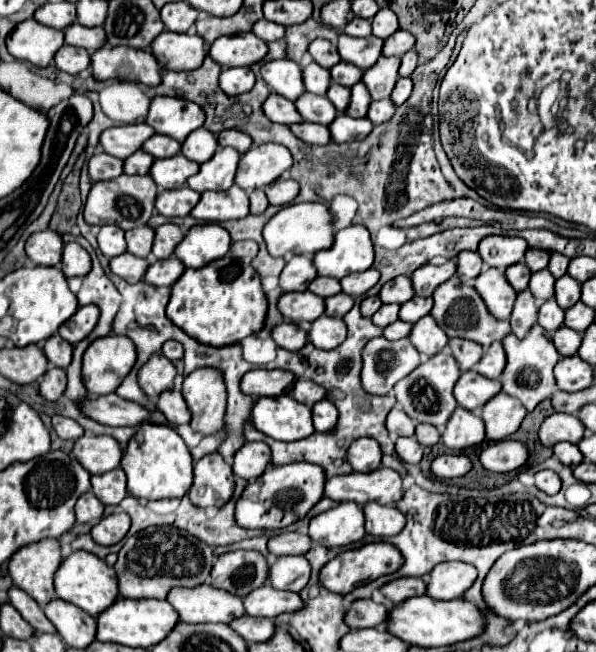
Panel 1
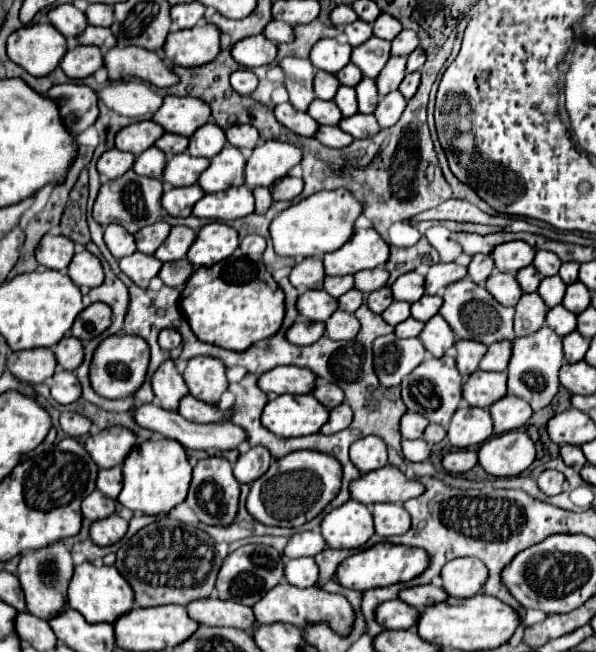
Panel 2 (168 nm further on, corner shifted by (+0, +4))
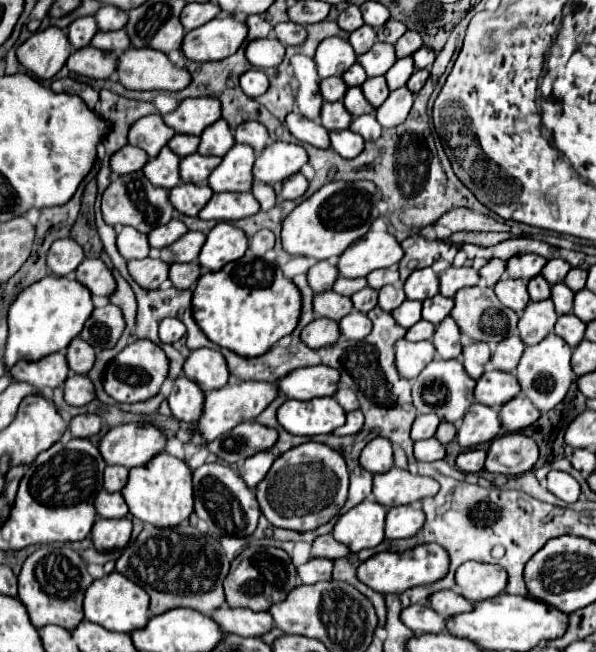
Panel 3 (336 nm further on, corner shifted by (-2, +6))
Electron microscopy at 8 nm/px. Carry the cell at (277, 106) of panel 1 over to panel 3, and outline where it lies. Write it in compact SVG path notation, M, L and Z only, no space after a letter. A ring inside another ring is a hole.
M289 113L285 119L285 125L289 127L289 131L295 139L299 139L303 143L311 143L321 149L329 147L329 131L323 129L321 123L311 121L299 113Z

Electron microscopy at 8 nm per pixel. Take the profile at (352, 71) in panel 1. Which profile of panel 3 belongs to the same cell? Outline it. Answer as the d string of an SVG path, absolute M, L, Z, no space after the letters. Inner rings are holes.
M359 63L351 65L351 69L343 75L343 81L345 81L349 87L359 87L359 85L365 83L365 79L367 79L365 69L363 69Z

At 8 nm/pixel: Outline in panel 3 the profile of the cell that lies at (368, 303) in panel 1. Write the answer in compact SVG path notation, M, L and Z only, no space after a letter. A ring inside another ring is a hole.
M385 285L383 289L379 289L379 307L383 311L393 311L395 307L401 305L401 301L405 299L405 293L403 293L403 287L397 287L397 285Z

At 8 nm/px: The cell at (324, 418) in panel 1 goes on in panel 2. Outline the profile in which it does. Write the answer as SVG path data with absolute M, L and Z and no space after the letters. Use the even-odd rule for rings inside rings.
M341 403L339 407L331 409L329 421L325 423L325 427L321 427L321 433L323 433L323 435L339 433L339 431L343 431L345 427L349 427L351 419L353 419L353 411L351 411L351 407L347 407L347 403Z

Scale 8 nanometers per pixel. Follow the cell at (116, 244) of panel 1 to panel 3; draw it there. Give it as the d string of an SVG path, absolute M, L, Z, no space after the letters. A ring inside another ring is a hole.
M123 227L121 233L117 235L117 249L119 249L121 257L127 261L129 259L143 259L149 255L147 237L131 227Z

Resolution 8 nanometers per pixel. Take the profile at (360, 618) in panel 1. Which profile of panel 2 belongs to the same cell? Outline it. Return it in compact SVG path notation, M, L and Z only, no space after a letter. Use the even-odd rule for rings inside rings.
M401 599L377 607L377 623L385 629L411 629L417 625L417 615L421 615L421 611Z

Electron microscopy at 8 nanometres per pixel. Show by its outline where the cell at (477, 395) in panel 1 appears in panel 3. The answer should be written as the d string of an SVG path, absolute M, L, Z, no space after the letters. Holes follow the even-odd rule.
M485 371L475 385L475 399L487 407L499 407L519 393L519 383L513 373Z

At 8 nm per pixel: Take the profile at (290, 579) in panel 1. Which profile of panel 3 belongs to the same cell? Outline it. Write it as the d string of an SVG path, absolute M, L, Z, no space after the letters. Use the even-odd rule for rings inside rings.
M309 559L307 563L297 567L297 575L301 583L319 583L331 579L333 561L331 559Z

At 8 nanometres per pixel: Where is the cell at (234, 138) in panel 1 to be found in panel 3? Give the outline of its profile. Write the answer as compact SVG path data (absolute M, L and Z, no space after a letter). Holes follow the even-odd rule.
M245 121L243 125L239 125L235 129L235 141L237 143L247 143L251 145L257 153L263 151L263 147L267 145L269 141L269 135L267 135L267 129L255 121Z

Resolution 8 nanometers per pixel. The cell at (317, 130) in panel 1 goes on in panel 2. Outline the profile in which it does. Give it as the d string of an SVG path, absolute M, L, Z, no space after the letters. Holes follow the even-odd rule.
M319 127L317 131L317 141L321 141L323 145L327 147L333 147L333 149L341 149L341 147L347 147L349 143L353 143L353 137L345 131L341 131L339 127Z

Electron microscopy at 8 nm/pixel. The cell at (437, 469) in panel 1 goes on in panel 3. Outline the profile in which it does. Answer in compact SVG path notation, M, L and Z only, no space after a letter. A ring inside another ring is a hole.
M469 449L457 455L455 465L465 471L465 473L475 473L483 469L483 461L485 461L485 451L483 449Z

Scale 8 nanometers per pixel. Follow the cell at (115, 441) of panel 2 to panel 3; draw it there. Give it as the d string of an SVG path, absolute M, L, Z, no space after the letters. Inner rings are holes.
M125 423L109 429L99 441L99 453L107 465L123 465L127 469L145 465L155 453L165 449L161 431L147 423Z

